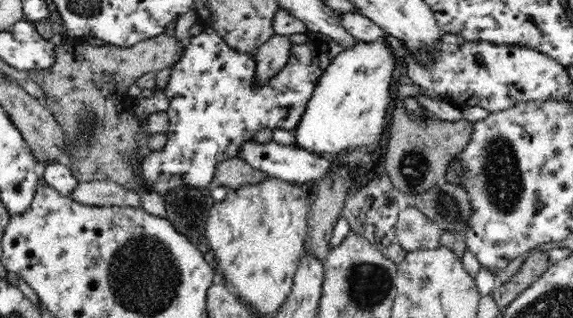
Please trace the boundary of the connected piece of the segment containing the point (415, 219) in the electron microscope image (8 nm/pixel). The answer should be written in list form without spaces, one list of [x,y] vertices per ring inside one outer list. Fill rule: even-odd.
[[[415,203],[399,211],[396,243],[407,253],[417,250],[436,250],[443,231]]]

